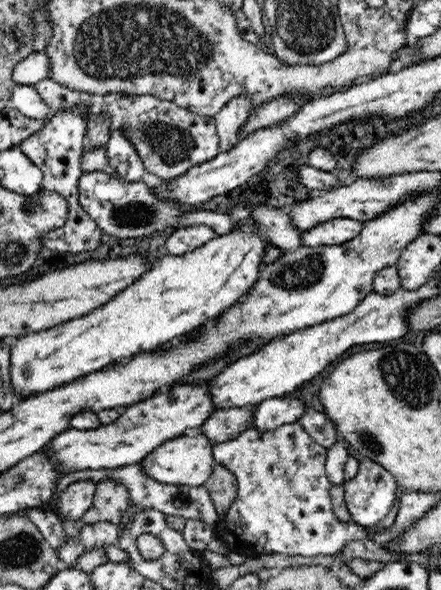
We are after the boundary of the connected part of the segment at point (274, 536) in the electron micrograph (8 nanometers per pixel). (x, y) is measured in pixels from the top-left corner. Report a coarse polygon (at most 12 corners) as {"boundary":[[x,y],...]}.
{"boundary":[[299,422],[212,448],[238,481],[213,525],[231,552],[326,556],[327,447]]}

